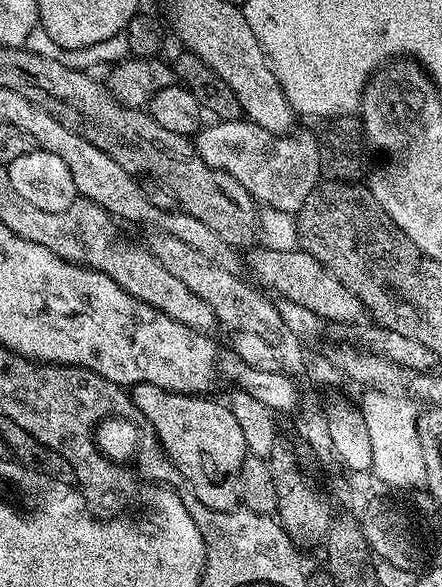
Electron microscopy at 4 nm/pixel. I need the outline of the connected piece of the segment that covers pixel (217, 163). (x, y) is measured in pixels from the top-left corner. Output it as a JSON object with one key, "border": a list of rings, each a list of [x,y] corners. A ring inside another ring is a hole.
{"border":[[[217,120],[213,125],[202,127],[195,137],[197,153],[212,168],[231,174],[249,191],[254,200],[281,212],[296,214],[303,206],[307,194],[322,179],[319,166],[318,137],[301,132],[297,140],[293,134],[268,132],[250,120]]]}

